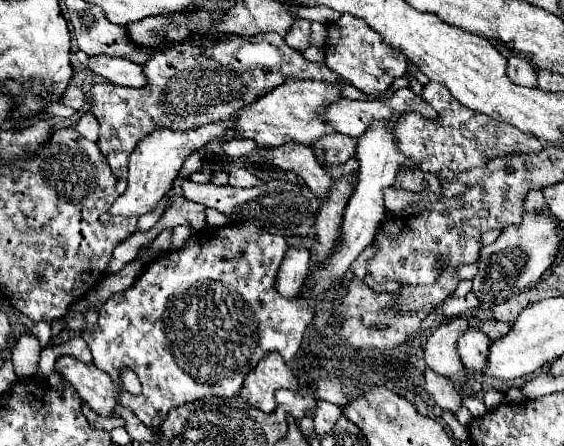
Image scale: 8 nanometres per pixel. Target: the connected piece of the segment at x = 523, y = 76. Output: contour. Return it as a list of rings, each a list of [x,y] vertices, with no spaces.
[[[512,55],[512,57],[508,59],[508,77],[510,77],[514,83],[518,83],[518,85],[538,87],[534,65],[528,63],[528,61],[522,59],[522,57]]]

